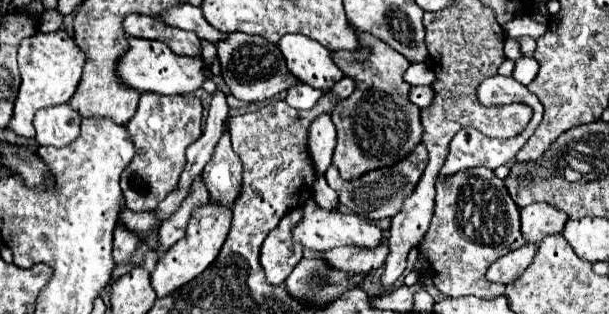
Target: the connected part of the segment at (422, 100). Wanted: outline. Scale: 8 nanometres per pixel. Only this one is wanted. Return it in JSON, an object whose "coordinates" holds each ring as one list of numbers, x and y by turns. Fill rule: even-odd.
{"coordinates":[[412,87,410,89,410,101,416,103,420,109,428,107,434,99,434,91,430,87]]}

